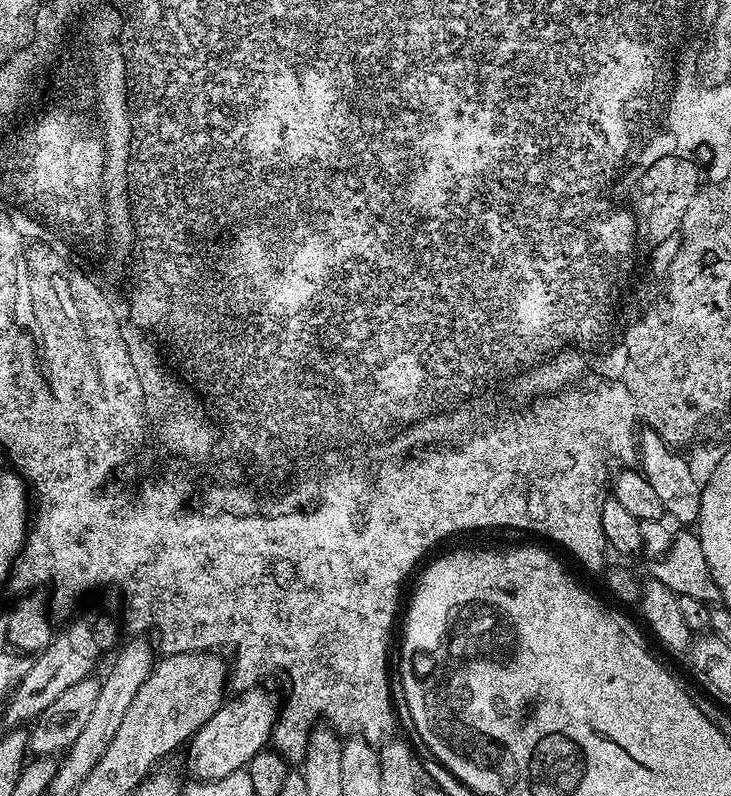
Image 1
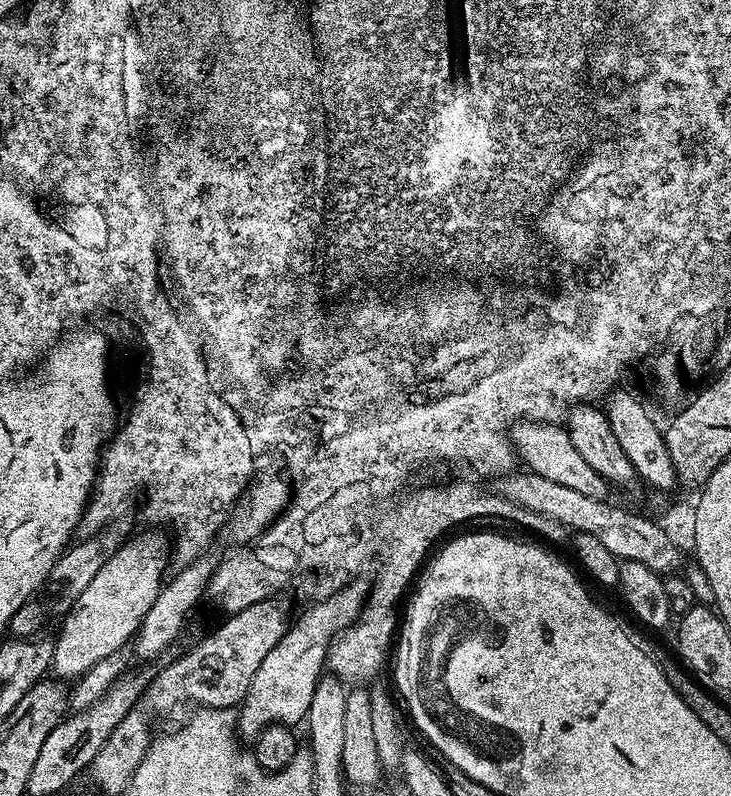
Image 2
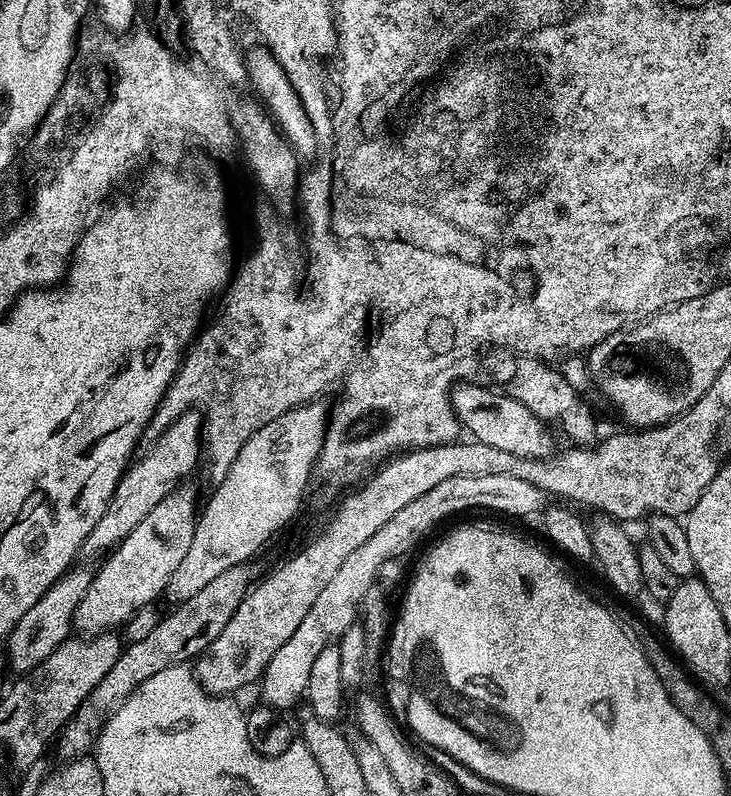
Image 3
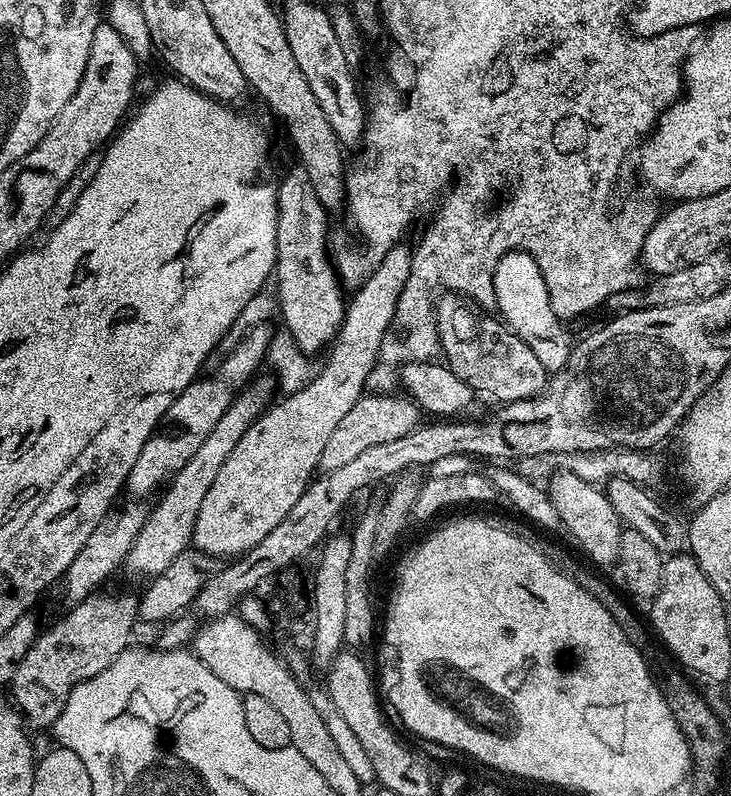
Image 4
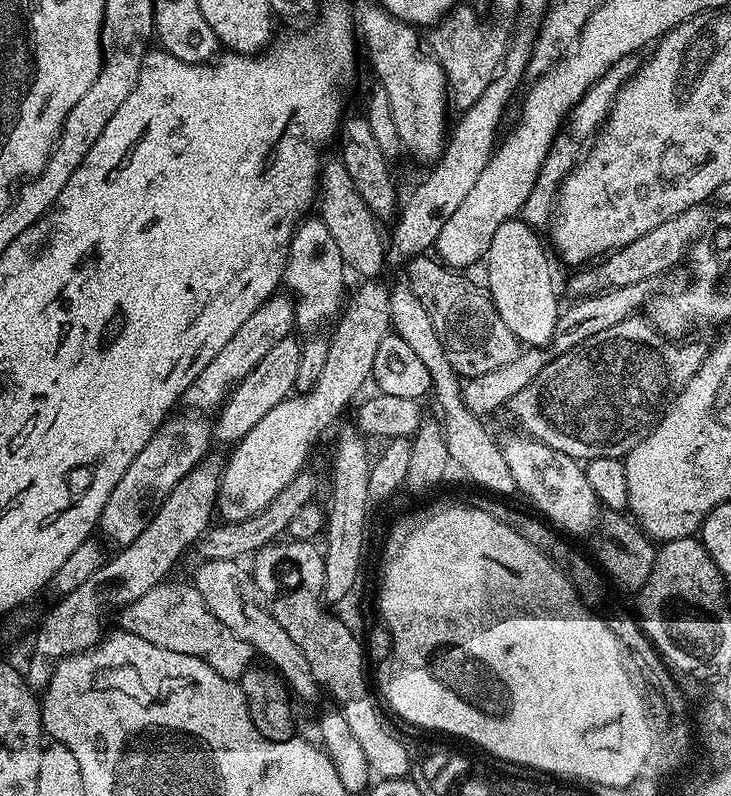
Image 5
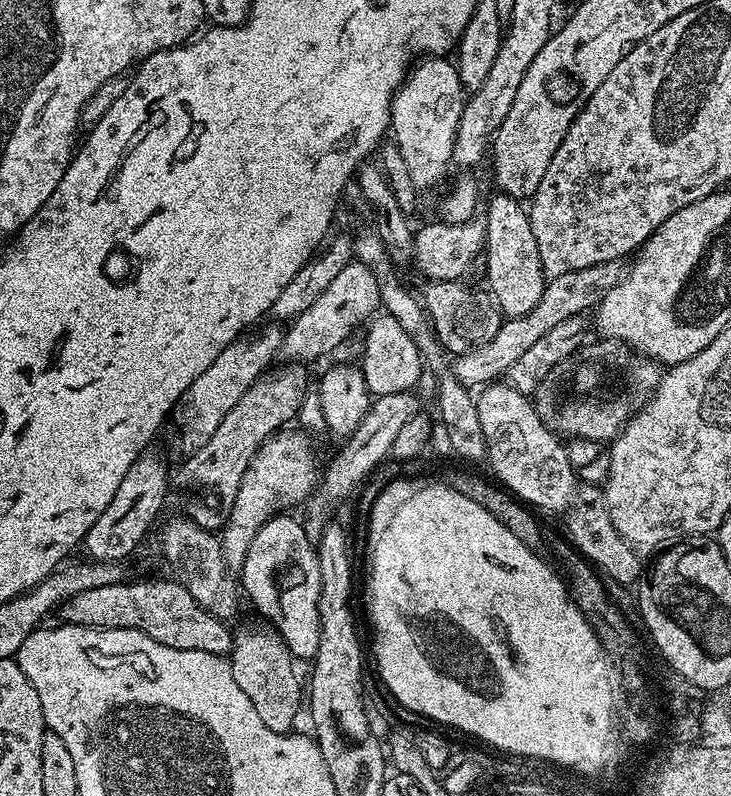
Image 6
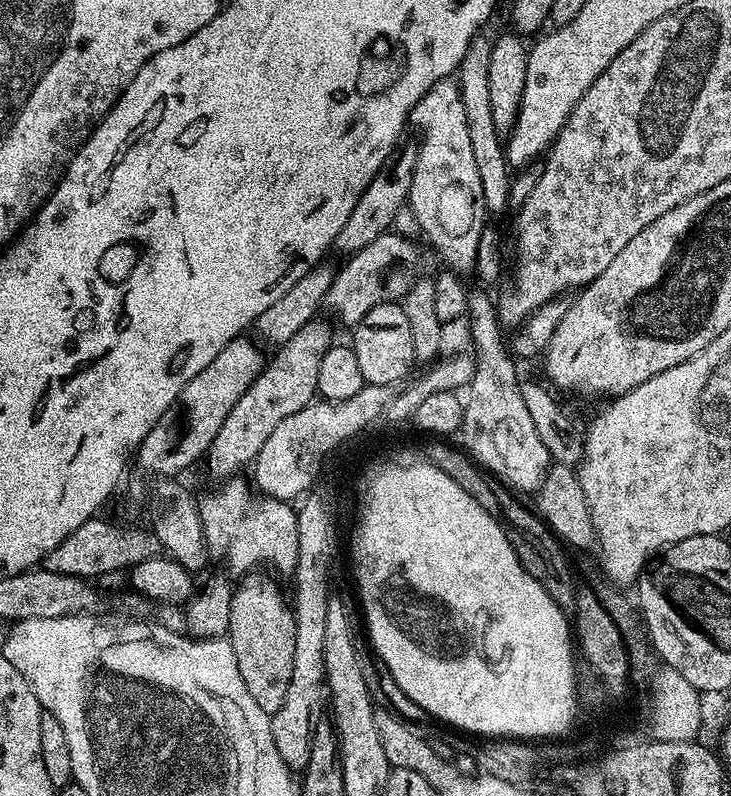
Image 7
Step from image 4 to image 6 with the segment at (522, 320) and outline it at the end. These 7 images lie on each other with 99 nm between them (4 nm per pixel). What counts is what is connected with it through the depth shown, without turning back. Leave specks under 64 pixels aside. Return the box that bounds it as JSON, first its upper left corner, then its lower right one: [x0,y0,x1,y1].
[485,192,546,316]

